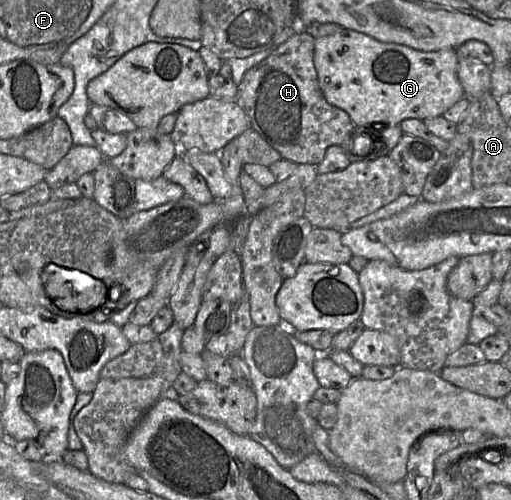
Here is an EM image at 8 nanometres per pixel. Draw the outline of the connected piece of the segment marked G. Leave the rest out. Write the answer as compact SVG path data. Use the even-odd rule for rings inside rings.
M340 29L315 39L314 66L324 98L330 105L348 113L356 129L399 125L403 120L411 118L423 121L442 116L466 96L457 76L458 56L455 49L425 52L402 44L381 42L354 30Z

